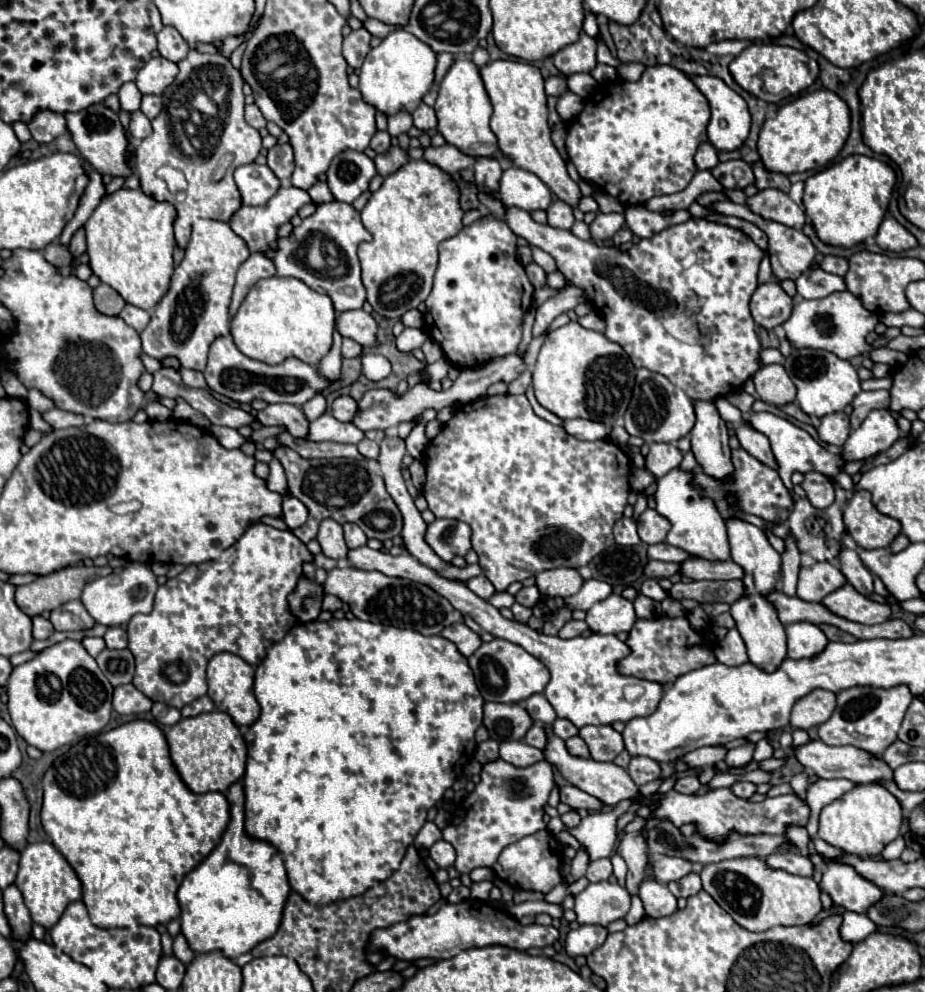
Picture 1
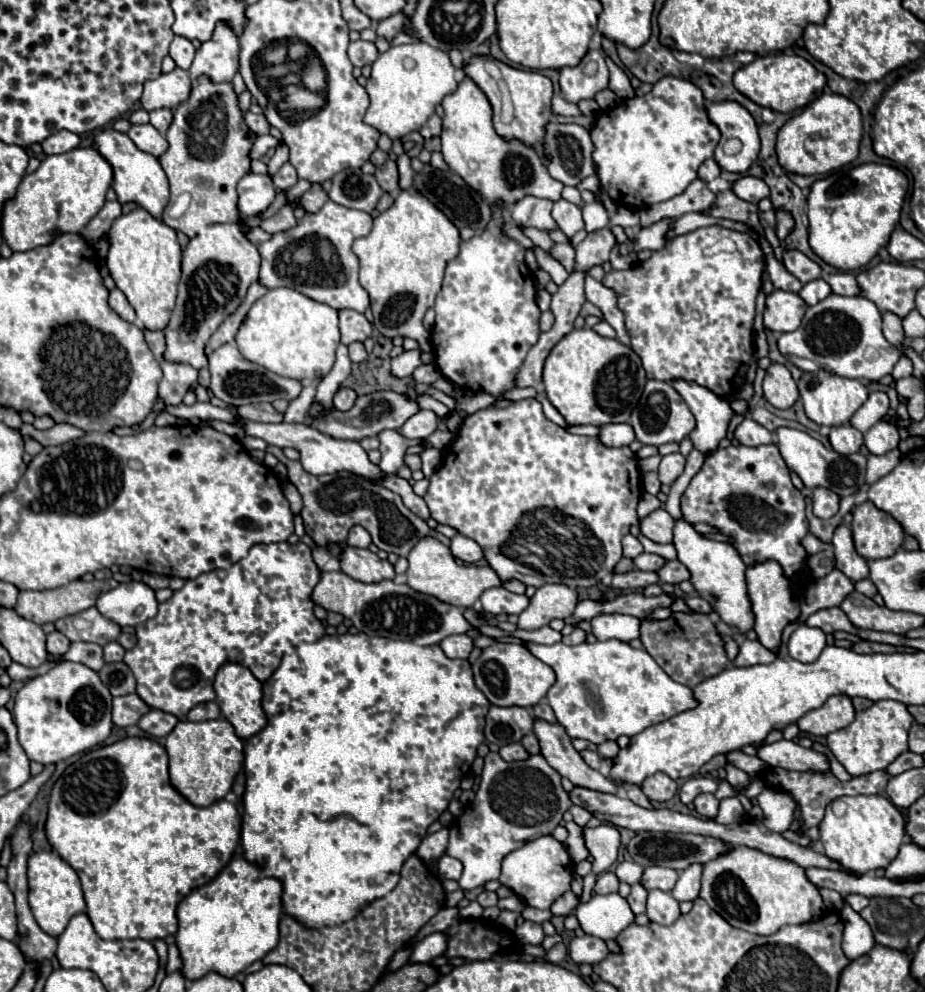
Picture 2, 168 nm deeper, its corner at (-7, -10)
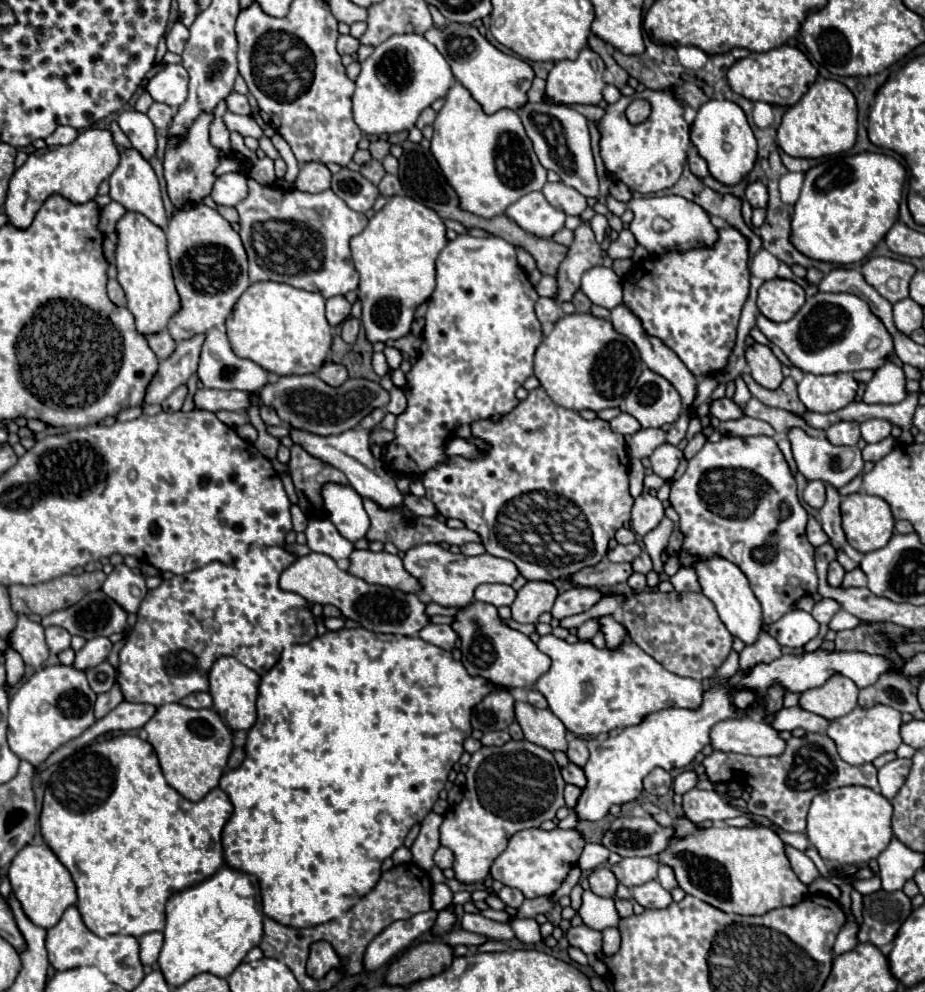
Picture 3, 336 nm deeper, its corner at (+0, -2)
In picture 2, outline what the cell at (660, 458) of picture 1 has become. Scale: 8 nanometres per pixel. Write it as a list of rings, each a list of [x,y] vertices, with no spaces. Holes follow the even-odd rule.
[[[680,452],[664,456],[664,458],[662,458],[662,462],[660,462],[660,468],[658,468],[660,482],[670,486],[670,484],[672,484],[672,482],[682,474],[684,464],[686,464],[686,460],[684,460],[684,456],[682,456]]]

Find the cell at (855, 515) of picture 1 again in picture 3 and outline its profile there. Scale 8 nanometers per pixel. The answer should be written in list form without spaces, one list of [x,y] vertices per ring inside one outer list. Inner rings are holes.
[[[863,492],[843,496],[841,516],[847,542],[861,554],[883,548],[893,536],[895,520],[891,508],[879,496]]]

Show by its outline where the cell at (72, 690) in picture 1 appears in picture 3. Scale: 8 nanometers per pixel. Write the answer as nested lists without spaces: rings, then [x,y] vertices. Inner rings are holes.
[[[47,666],[35,672],[9,700],[9,748],[33,766],[43,764],[51,752],[65,742],[81,736],[89,726],[95,724],[93,704],[97,694],[89,688],[85,672],[73,666]]]

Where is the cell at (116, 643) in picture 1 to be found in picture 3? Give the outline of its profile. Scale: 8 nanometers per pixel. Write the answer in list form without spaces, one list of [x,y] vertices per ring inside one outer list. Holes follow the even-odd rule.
[[[95,638],[95,640],[87,640],[87,644],[75,652],[75,660],[73,660],[73,668],[79,670],[89,670],[101,662],[107,660],[109,652],[111,652],[113,644],[109,638]]]

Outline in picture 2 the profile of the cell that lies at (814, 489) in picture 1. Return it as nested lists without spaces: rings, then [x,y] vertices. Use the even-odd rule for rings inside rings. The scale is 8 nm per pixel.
[[[814,488],[812,502],[814,502],[814,514],[818,518],[830,518],[838,512],[840,498],[834,492],[830,492],[828,488]]]

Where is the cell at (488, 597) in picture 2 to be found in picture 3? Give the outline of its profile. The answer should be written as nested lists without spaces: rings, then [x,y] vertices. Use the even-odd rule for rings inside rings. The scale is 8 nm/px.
[[[481,584],[475,590],[475,600],[493,604],[493,606],[511,606],[517,592],[507,584]]]

